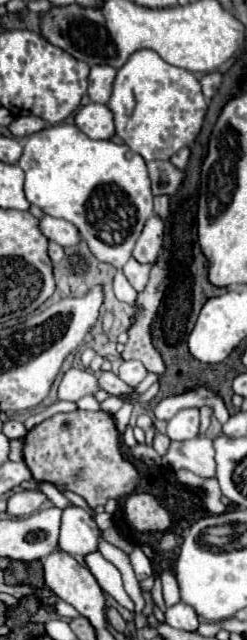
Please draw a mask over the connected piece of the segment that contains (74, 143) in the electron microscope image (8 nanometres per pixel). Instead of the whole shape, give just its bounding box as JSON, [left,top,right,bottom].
[17,124,153,270]

